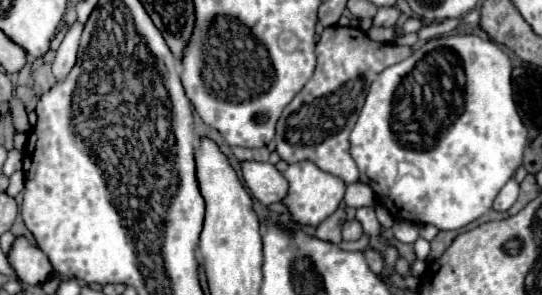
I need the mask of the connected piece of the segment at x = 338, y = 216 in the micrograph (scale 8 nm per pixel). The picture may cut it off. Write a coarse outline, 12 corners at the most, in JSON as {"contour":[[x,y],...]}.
{"contour":[[337,208],[317,226],[321,240],[341,242],[345,208]]}

